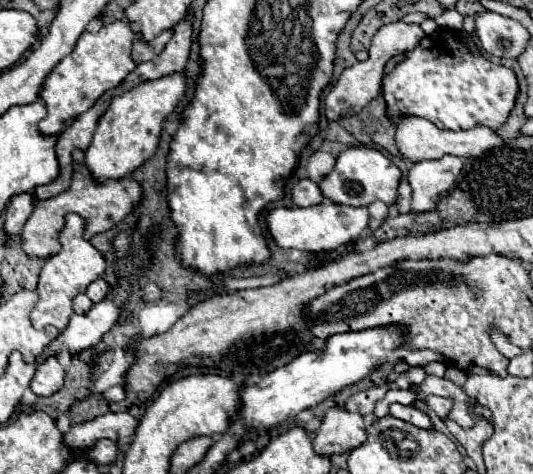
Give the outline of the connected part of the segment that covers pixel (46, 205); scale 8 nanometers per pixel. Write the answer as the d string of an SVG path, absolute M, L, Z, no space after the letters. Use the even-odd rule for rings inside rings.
M81 150L73 152L75 172L73 172L71 188L65 190L65 192L61 192L55 198L49 198L45 202L43 200L37 202L33 214L25 222L23 232L21 232L21 248L23 248L23 252L29 258L49 258L51 254L55 254L59 250L57 234L61 230L59 226L63 224L65 214L69 214L69 212L79 214L85 220L85 230L89 232L89 236L93 236L93 234L99 234L99 232L105 232L105 230L113 228L141 200L141 186L135 180L121 178L121 180L109 180L109 182L103 182L103 184L93 182L89 170L81 164L83 158L85 158L85 154Z

